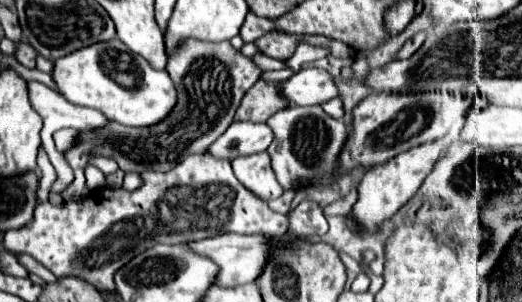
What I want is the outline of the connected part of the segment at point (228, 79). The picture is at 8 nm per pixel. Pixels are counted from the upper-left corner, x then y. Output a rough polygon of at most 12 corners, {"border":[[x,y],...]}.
{"border":[[187,38],[167,72],[179,100],[151,128],[79,134],[65,200],[91,156],[167,172],[207,152],[263,74],[231,42]]}

